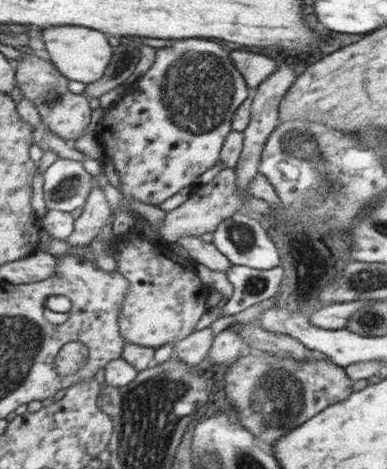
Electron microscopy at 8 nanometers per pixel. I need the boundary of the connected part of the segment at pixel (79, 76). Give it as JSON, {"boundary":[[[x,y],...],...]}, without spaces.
{"boundary":[[[51,26],[41,30],[41,40],[49,53],[51,63],[56,70],[70,81],[80,82],[85,85],[95,83],[107,72],[113,48],[107,42],[107,36],[103,32],[83,28],[83,26]]]}

